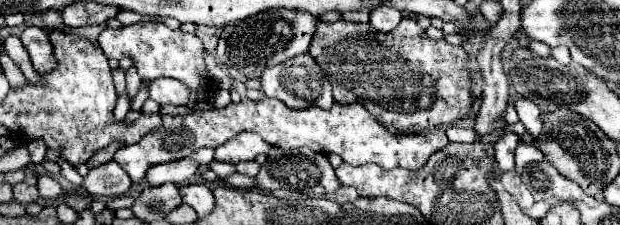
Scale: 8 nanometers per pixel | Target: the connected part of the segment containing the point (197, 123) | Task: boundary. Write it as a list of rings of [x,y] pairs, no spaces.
[[[264,96],[258,102],[244,98],[242,102],[238,104],[232,102],[222,110],[212,108],[208,112],[196,112],[196,114],[186,114],[186,116],[164,116],[160,130],[146,134],[138,144],[120,148],[114,154],[114,160],[124,168],[124,172],[132,178],[134,184],[140,184],[146,178],[146,172],[150,170],[150,166],[186,158],[204,146],[218,148],[226,140],[234,138],[236,134],[244,130],[256,132],[268,144],[284,148],[284,150],[312,148],[314,152],[322,152],[322,154],[336,152],[338,156],[342,156],[346,164],[360,166],[366,162],[372,162],[384,170],[392,170],[398,166],[416,170],[428,160],[432,152],[448,144],[448,138],[442,128],[436,128],[424,134],[394,136],[386,132],[386,128],[380,126],[360,104],[348,104],[348,106],[334,104],[330,110],[322,110],[316,106],[310,106],[306,110],[292,110],[278,100]]]

